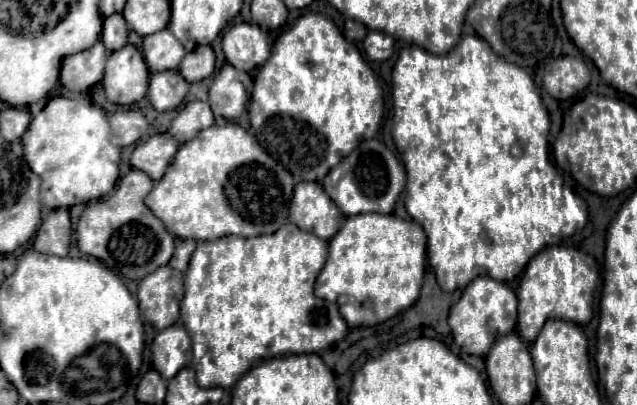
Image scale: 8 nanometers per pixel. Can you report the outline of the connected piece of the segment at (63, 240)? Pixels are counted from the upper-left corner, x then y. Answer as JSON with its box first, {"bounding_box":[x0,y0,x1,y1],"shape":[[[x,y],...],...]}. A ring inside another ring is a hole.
{"bounding_box":[34,208,72,256],"shape":[[[66,208],[52,210],[36,234],[34,250],[42,254],[66,256],[70,248],[70,232],[72,232],[72,226],[70,226],[68,210]]]}

